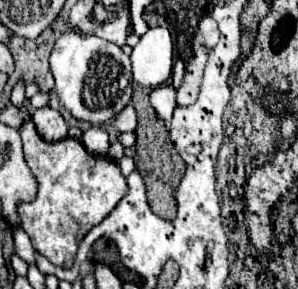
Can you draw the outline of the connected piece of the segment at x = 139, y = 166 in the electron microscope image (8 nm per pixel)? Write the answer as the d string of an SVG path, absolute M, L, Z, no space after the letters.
M134 84L134 94L132 94L132 106L138 114L138 128L136 128L136 154L134 154L134 162L136 162L136 170L142 174L146 190L148 190L148 204L152 208L154 214L162 216L164 220L172 220L176 216L176 188L178 188L178 180L182 178L184 172L184 160L178 156L174 144L170 142L168 136L168 128L164 126L162 120L156 118L156 112L150 104L150 92L152 88L144 88Z

